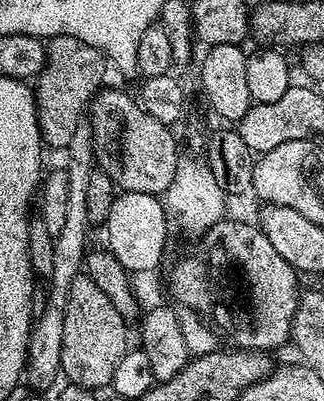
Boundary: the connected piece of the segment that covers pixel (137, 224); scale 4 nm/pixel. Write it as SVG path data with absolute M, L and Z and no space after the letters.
M132 191L120 192L116 194L108 217L103 222L107 233L107 249L129 273L135 273L143 263L157 265L167 245L167 223L169 227L166 206L158 196Z

